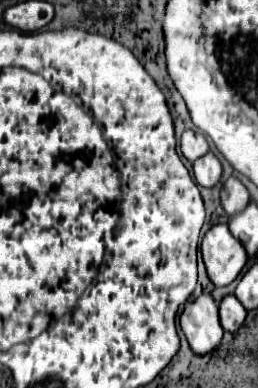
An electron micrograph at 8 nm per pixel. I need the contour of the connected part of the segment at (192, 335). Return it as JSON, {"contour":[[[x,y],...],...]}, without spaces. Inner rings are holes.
{"contour":[[[202,294],[194,302],[186,304],[180,316],[180,328],[192,348],[200,356],[210,354],[222,340],[222,326],[218,320],[218,304],[212,296]]]}

